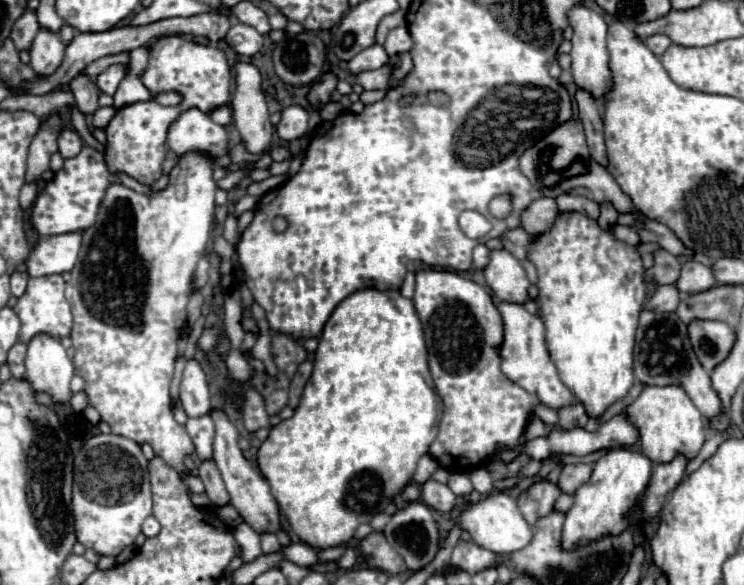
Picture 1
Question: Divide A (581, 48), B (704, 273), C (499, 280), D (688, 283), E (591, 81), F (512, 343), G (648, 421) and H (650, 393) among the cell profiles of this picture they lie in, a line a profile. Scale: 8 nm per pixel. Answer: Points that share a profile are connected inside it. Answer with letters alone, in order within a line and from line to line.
A E
B D
C
F
G H

